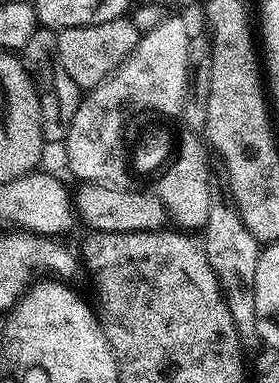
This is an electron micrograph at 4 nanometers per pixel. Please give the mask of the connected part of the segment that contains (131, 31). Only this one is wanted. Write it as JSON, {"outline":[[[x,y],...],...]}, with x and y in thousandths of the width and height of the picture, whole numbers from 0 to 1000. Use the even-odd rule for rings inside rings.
{"outline":[[[459,42],[380,52],[380,63],[237,73],[201,94],[208,157],[222,157],[222,178],[237,178],[251,209],[265,209],[265,219],[280,219],[290,238],[312,240],[355,214],[376,214],[455,157],[466,136],[480,136],[502,91],[502,81]]]}

